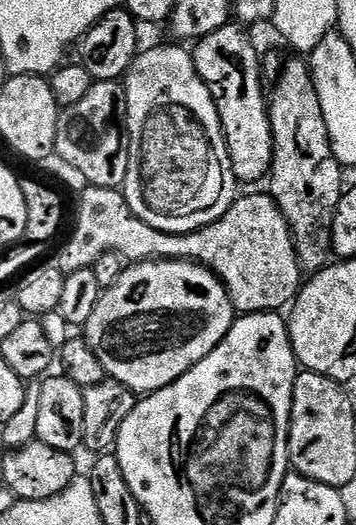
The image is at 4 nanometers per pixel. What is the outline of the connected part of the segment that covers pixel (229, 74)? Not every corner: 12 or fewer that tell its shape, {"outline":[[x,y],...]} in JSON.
{"outline":[[231,22],[193,45],[239,185],[274,161],[260,52]]}

